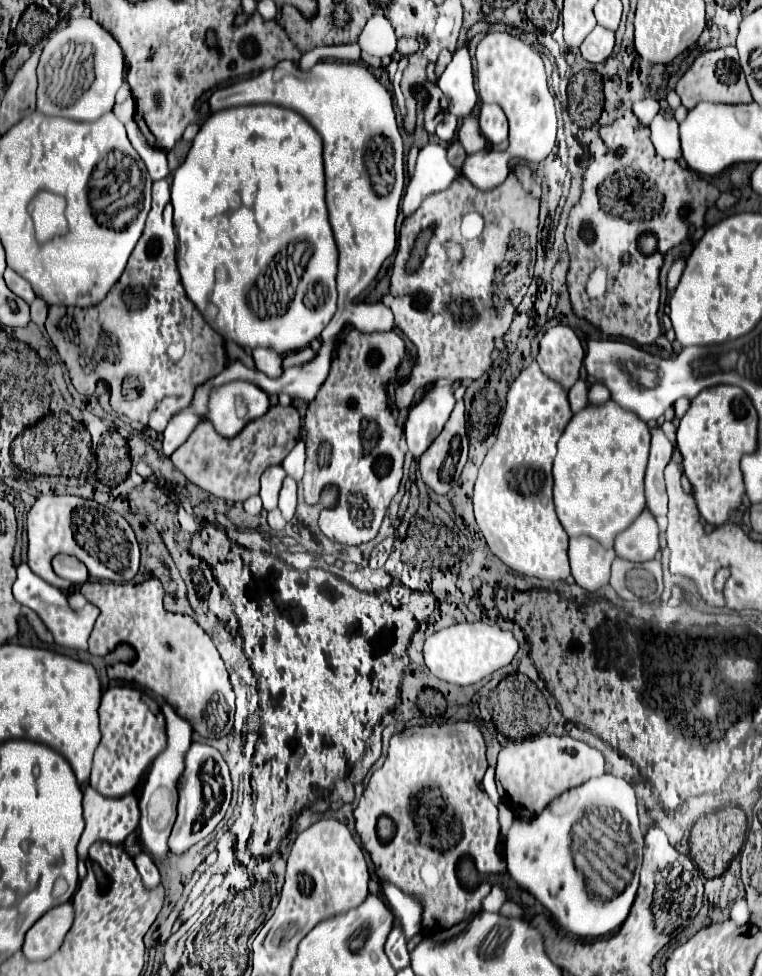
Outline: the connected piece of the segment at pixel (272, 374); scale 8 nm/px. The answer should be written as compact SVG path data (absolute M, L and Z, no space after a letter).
M255 348L253 350L253 360L255 360L255 368L259 368L269 378L277 378L283 372L281 370L281 356L277 352L273 352L273 350Z

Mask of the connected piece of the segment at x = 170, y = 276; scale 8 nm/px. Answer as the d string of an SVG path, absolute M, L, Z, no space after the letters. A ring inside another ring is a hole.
M171 204L163 208L161 220L169 218L167 222L151 224L149 228L149 218L143 230L143 236L139 238L127 268L119 282L111 288L107 298L91 308L91 318L99 322L99 330L103 334L115 338L117 342L117 352L109 354L103 348L103 366L99 366L99 380L105 380L111 390L111 408L117 414L127 416L129 420L137 420L141 424L147 424L151 410L155 408L157 402L161 402L167 396L187 396L193 398L193 392L197 386L207 382L219 372L201 372L205 368L205 362L223 362L223 338L205 322L201 312L195 308L195 304L187 298L185 288L181 284L181 276L177 270L175 262L175 250L177 250L177 234L173 230L171 222L173 210ZM149 296L157 296L155 304L149 302Z

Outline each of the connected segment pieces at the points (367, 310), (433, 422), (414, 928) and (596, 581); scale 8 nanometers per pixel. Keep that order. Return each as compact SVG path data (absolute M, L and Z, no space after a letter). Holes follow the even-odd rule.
M281 60L275 68L269 68L255 78L215 90L211 94L211 112L241 104L273 102L299 112L321 134L325 160L325 202L339 250L337 311L330 322L343 324L343 327L349 322L365 334L391 332L395 328L393 312L385 304L353 302L353 298L357 298L375 280L381 264L393 254L398 241L396 220L405 189L405 154L391 94L367 68L363 68L363 64L319 62L317 66L303 72L291 60ZM377 134L391 136L397 160L397 180L387 196L377 196L375 190L371 190L371 180L363 170L363 146L367 146L367 142Z
M433 386L419 404L415 404L405 422L409 452L419 458L443 430L455 406L453 388Z
M379 880L379 882L383 886L383 894L387 898L387 904L389 904L393 916L399 918L399 924L401 924L405 938L411 940L413 936L423 934L423 926L421 926L423 902L421 902L421 898L401 892L391 882L385 882L385 880Z
M577 536L569 540L569 562L575 582L587 592L609 584L609 570L615 558L613 548L603 548L595 538Z

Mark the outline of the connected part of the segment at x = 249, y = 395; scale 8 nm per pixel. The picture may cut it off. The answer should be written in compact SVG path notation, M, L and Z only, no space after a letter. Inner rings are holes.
M243 380L227 382L211 390L211 398L207 402L207 422L211 422L213 430L223 438L237 436L247 422L263 416L269 408L267 394ZM239 404L243 404L245 414L239 414Z

